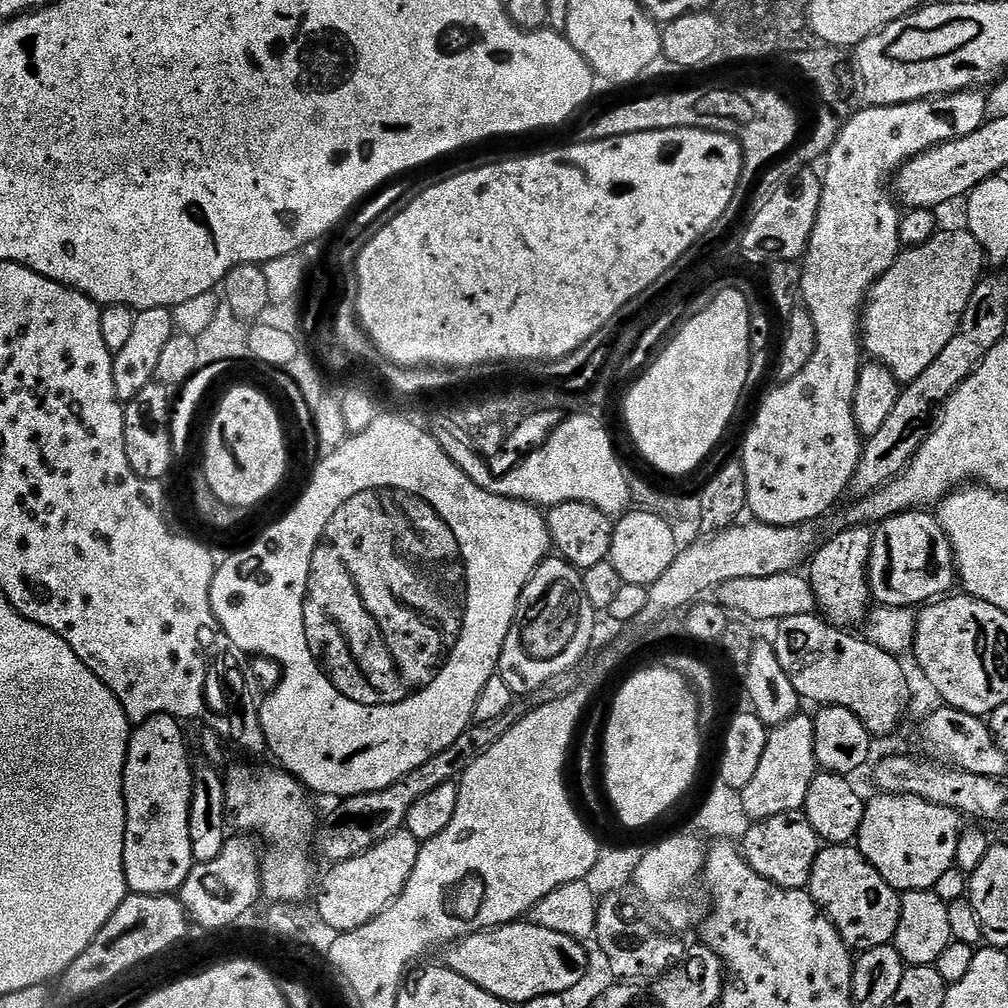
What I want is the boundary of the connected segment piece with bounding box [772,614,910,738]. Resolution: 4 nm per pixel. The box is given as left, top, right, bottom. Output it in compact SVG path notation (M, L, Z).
M814 614L792 616L780 620L778 635L772 643L779 665L801 699L810 700L816 706L850 710L867 726L869 735L876 738L886 736L895 730L910 698L906 672L899 657L892 656L866 638L856 638L846 632L849 631Z

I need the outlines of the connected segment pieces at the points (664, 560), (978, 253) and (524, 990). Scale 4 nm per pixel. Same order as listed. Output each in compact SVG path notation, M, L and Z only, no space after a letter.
M628 510L615 521L610 542L608 559L614 570L622 574L625 584L643 584L650 586L670 570L678 551L676 532L669 521L658 514L643 510Z
M967 230L961 232L937 231L922 246L901 251L900 256L873 284L864 301L862 309L862 348L868 352L875 363L886 366L894 374L894 378L907 382L918 378L942 350L946 350L946 342L954 338L958 326L962 322L962 314L966 314L966 306L970 302L970 294L974 294L977 284L985 275L986 257L978 238Z
M513 922L500 928L487 928L485 932L463 936L461 940L453 940L445 952L448 953L443 963L454 970L454 974L462 974L462 978L474 982L474 986L486 990L486 994L494 994L494 998L504 1000L510 1006L522 1006L530 1002L530 998L546 994L558 996L572 986L578 986L586 974L589 949L581 941L566 934L558 934L558 930L546 930L531 922Z

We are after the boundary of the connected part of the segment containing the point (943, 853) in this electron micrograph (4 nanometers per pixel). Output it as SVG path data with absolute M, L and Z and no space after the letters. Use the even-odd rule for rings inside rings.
M876 794L864 805L862 826L855 843L870 866L903 894L935 889L938 878L956 863L961 831L962 817L953 808L938 806L917 796Z

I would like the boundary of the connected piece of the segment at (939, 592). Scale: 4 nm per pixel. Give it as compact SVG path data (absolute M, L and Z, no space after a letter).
M931 511L900 512L875 525L868 583L871 599L877 605L915 609L951 593L957 580L956 559L948 535Z

